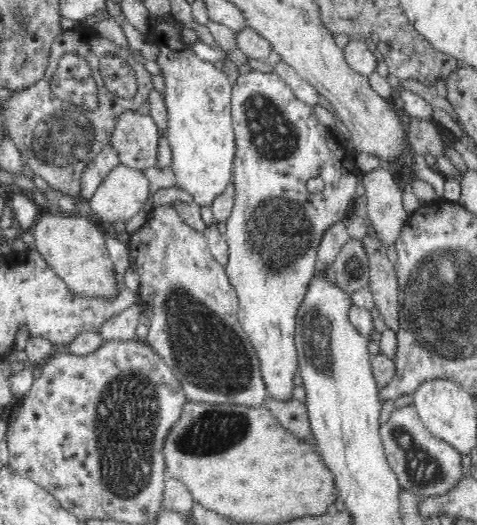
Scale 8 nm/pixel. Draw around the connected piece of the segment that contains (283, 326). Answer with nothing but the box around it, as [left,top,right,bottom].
[224,70,362,401]

